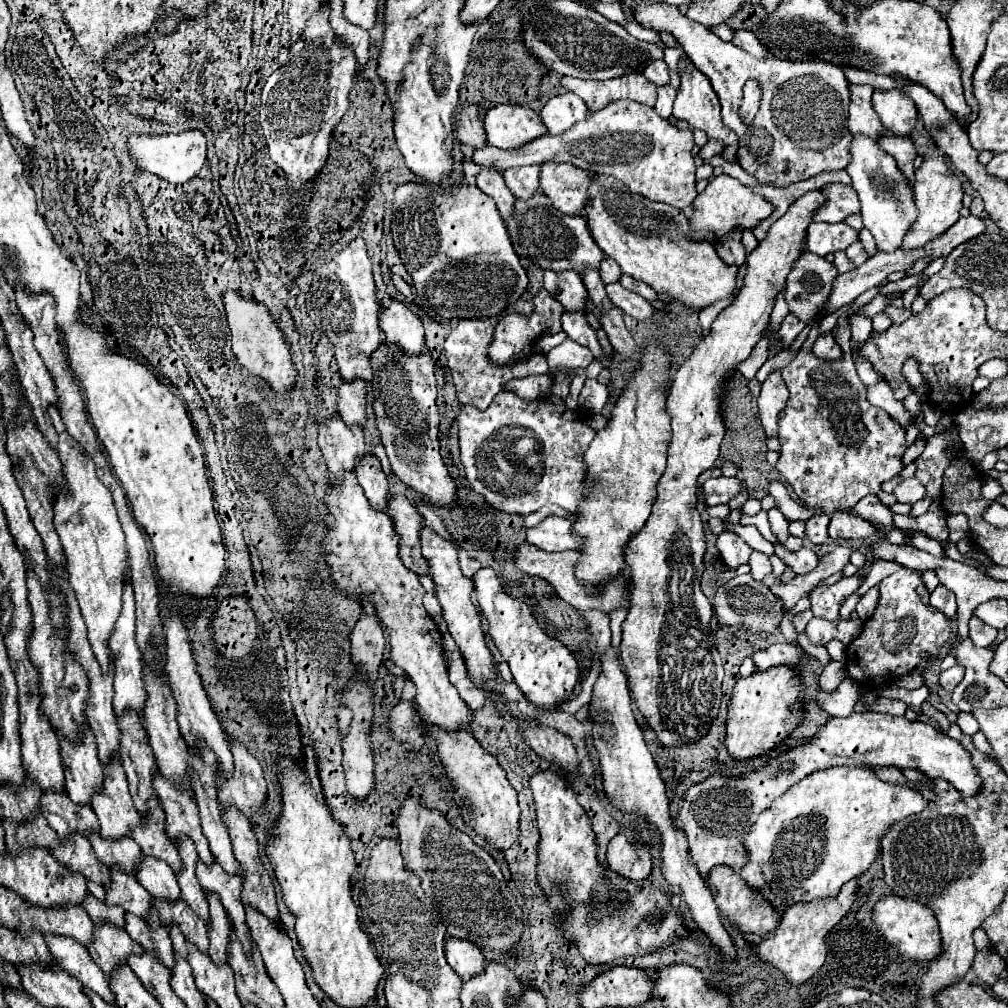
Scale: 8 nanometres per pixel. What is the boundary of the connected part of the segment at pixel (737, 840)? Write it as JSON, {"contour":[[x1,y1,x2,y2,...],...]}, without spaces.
{"contour":[[852,712,846,718,830,718,804,746,796,746,768,758,764,768,756,768,742,776,712,774,686,792,680,818,684,822,690,854,698,872,706,876,718,864,726,864,730,868,746,866,748,852,742,840,750,832,756,818,774,802,774,798,784,794,794,782,802,780,806,774,812,774,814,770,844,764,922,770,930,778,948,780,964,796,974,796,982,788,982,778,972,766,970,752,958,740,942,734,938,728,926,722,910,722,904,716,880,712]]}

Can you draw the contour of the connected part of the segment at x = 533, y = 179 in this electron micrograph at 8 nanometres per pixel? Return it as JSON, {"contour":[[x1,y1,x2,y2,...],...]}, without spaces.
{"contour":[[522,166,522,168,508,168,502,172,506,186,512,190,516,198,528,200,536,192,540,192,540,166]]}

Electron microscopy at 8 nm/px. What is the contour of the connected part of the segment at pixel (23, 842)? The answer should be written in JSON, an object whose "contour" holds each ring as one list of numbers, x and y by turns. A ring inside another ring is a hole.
{"contour":[[42,814,36,816,36,820,26,826,12,826,10,822,4,822,2,826,6,830,6,844,12,854,24,848,34,848,34,846,40,846,46,850,54,850,60,846,56,832,44,822]]}

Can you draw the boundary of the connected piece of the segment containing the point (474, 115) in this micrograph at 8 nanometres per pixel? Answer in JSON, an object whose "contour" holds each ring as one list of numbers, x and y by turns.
{"contour":[[466,106,466,110,458,112,456,134,460,142,472,146,474,150,488,146,488,134,484,128,484,120,480,118,476,106]]}

